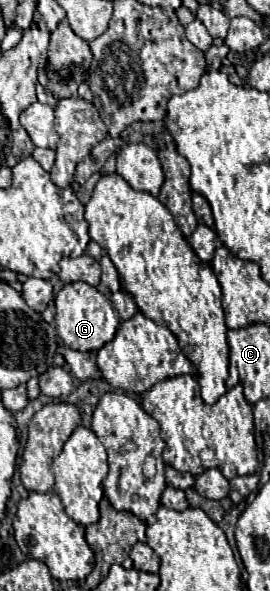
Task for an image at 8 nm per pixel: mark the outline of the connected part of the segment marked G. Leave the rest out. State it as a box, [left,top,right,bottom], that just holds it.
[54,282,120,352]

